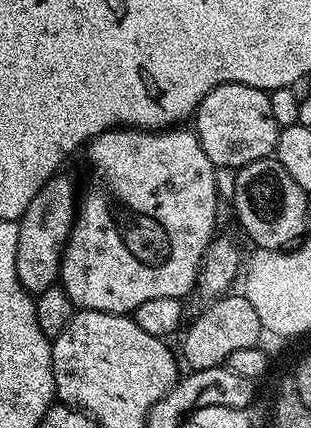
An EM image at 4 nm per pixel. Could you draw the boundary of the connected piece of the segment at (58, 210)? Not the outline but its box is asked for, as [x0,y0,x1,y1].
[16,175,76,295]

